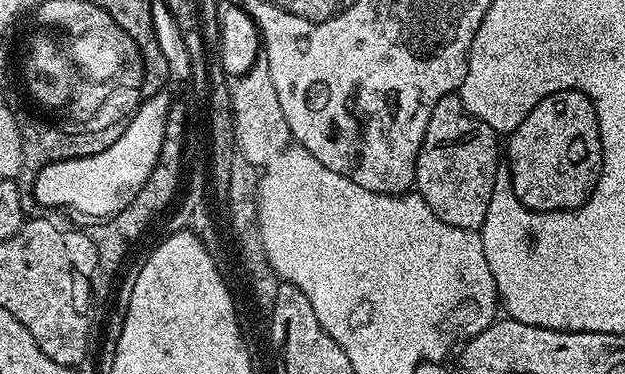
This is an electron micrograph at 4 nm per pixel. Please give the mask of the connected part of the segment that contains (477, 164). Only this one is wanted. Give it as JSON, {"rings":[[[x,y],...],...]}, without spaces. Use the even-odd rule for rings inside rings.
{"rings":[[[456,93],[443,96],[435,108],[431,108],[431,120],[427,124],[427,132],[421,141],[417,157],[416,193],[421,199],[454,230],[480,231],[483,220],[487,220],[487,206],[491,204],[491,192],[499,177],[497,165],[502,165],[503,150],[497,147],[498,131],[492,126],[483,124],[475,115],[468,114],[464,104]]]}

